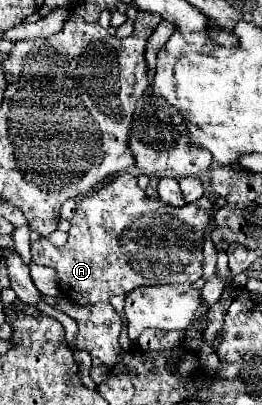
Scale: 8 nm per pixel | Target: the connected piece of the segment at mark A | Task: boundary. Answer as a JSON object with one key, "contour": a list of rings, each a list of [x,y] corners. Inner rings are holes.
{"contour":[[[129,172],[117,174],[109,186],[85,198],[73,216],[67,246],[53,248],[45,237],[31,243],[32,260],[51,266],[59,276],[61,294],[79,306],[109,302],[127,326],[123,304],[125,296],[139,286],[183,284],[201,278],[203,240],[213,218],[213,202],[199,198],[183,208],[149,200]]]}

